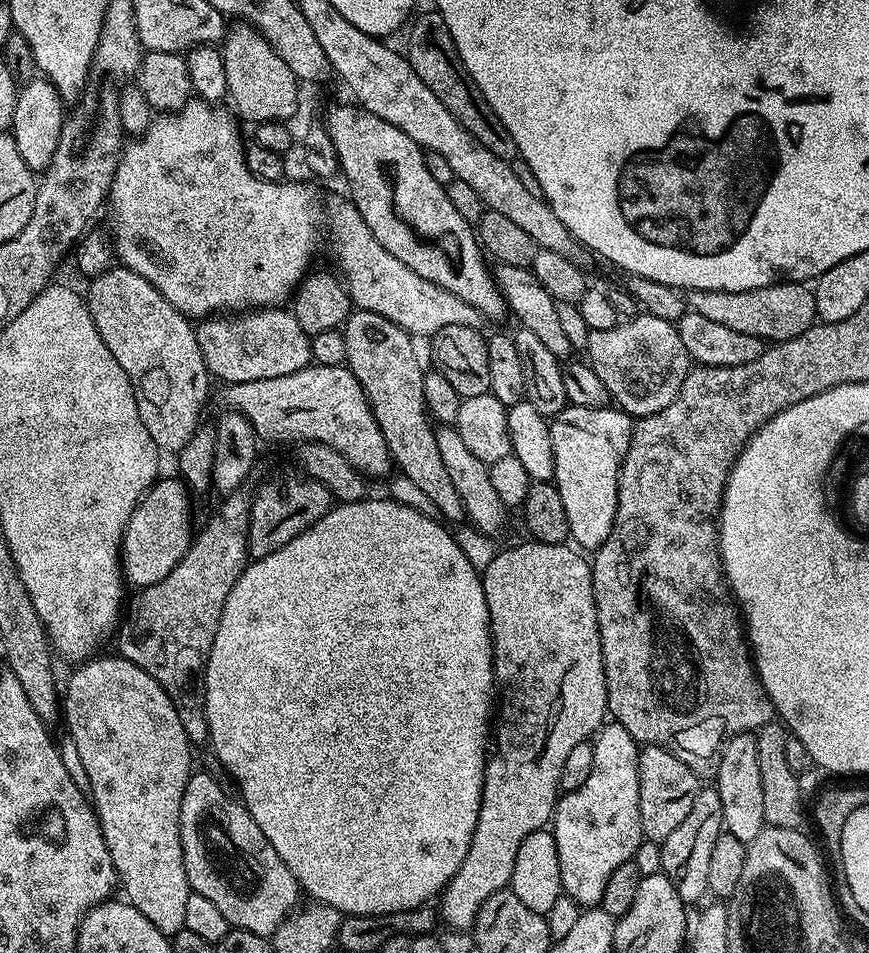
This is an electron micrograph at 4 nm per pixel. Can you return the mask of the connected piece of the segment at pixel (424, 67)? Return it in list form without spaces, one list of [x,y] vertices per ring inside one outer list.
[[[429,10],[418,16],[411,21],[407,29],[408,40],[412,43],[408,50],[406,49],[410,66],[422,82],[434,92],[438,101],[450,110],[450,114],[454,114],[454,118],[458,118],[458,122],[462,122],[462,126],[466,126],[466,130],[470,130],[470,134],[474,134],[474,138],[478,138],[478,142],[482,142],[482,146],[486,146],[486,150],[490,150],[490,154],[498,154],[498,158],[511,161],[517,155],[514,138],[510,138],[510,130],[502,126],[502,118],[494,114],[490,102],[486,102],[482,90],[478,90],[474,78],[470,78],[450,38],[450,30],[446,22],[435,10]]]

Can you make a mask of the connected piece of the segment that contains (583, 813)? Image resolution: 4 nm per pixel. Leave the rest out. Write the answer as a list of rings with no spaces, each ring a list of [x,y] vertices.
[[[618,723],[601,727],[594,743],[598,766],[578,790],[563,793],[557,799],[550,824],[558,846],[558,870],[563,895],[574,898],[581,906],[599,905],[602,890],[618,866],[629,863],[642,845],[644,831],[638,806],[638,758],[636,739]]]

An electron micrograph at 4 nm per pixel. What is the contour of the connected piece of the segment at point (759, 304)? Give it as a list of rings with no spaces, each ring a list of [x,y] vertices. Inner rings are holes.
[[[781,282],[741,292],[694,288],[687,293],[686,299],[691,311],[703,314],[730,330],[739,330],[741,334],[750,334],[765,342],[798,338],[818,320],[815,291],[804,282]]]

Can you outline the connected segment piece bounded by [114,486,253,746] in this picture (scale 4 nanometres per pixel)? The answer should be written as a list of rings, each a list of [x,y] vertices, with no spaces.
[[[241,486],[235,492],[227,493],[223,497],[224,505],[209,518],[204,524],[204,532],[197,531],[195,533],[192,545],[186,550],[186,554],[182,558],[182,562],[178,562],[178,566],[174,566],[174,570],[170,570],[170,574],[166,574],[166,578],[162,578],[162,582],[154,582],[154,586],[139,589],[135,593],[136,597],[129,599],[126,604],[126,611],[123,613],[122,619],[115,629],[114,641],[116,640],[115,651],[124,659],[134,662],[142,670],[146,670],[146,674],[150,674],[150,678],[154,678],[157,682],[168,691],[174,706],[178,710],[178,718],[182,718],[182,730],[186,730],[186,738],[189,744],[199,746],[199,744],[207,745],[208,738],[208,719],[206,718],[206,710],[204,709],[204,671],[208,665],[210,658],[210,650],[214,646],[214,634],[218,634],[218,622],[222,618],[222,610],[226,606],[226,598],[230,598],[230,590],[234,590],[234,582],[238,582],[240,575],[244,573],[245,568],[250,563],[248,555],[248,527],[250,526],[250,514],[252,513],[253,493],[247,492],[247,487]]]

